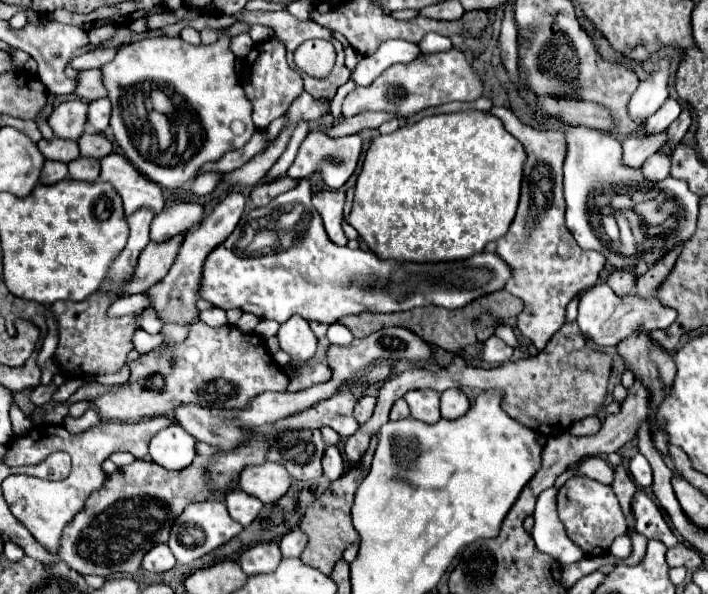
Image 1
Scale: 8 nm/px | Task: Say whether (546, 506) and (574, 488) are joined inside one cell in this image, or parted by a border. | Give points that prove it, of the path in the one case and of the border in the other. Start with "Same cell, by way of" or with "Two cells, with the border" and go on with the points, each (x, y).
Two cells, with the border (557, 489), (557, 513), (560, 522), (562, 522), (562, 524), (564, 525), (566, 534), (580, 548), (582, 548), (584, 552), (586, 552), (587, 557)

